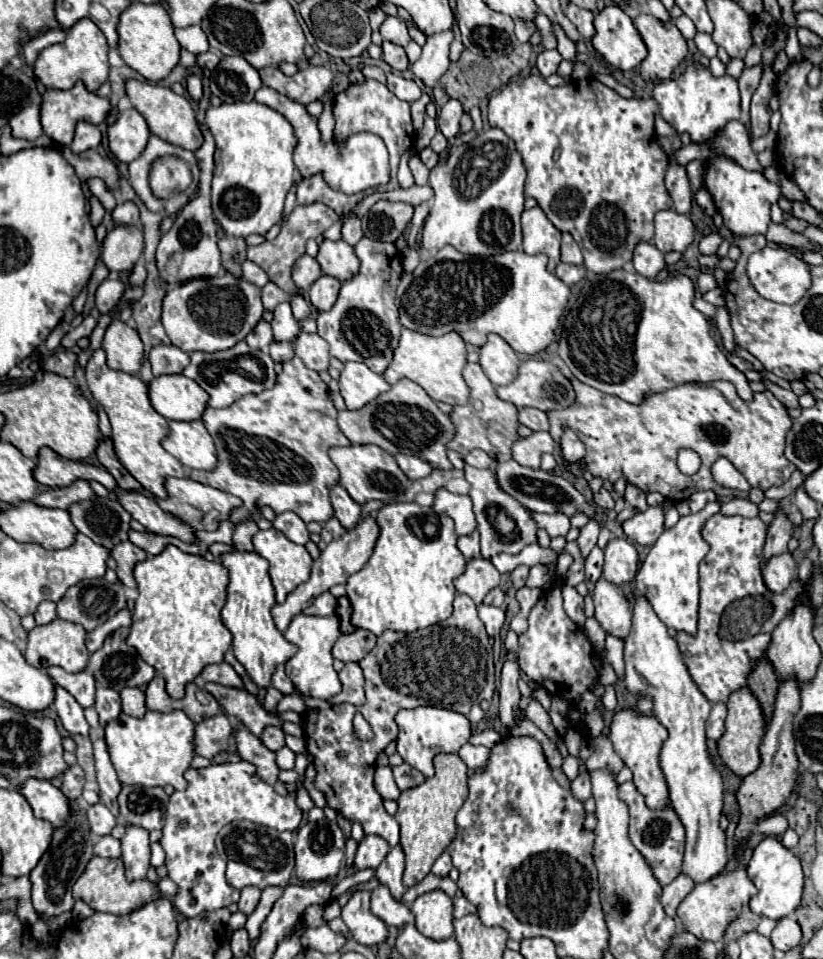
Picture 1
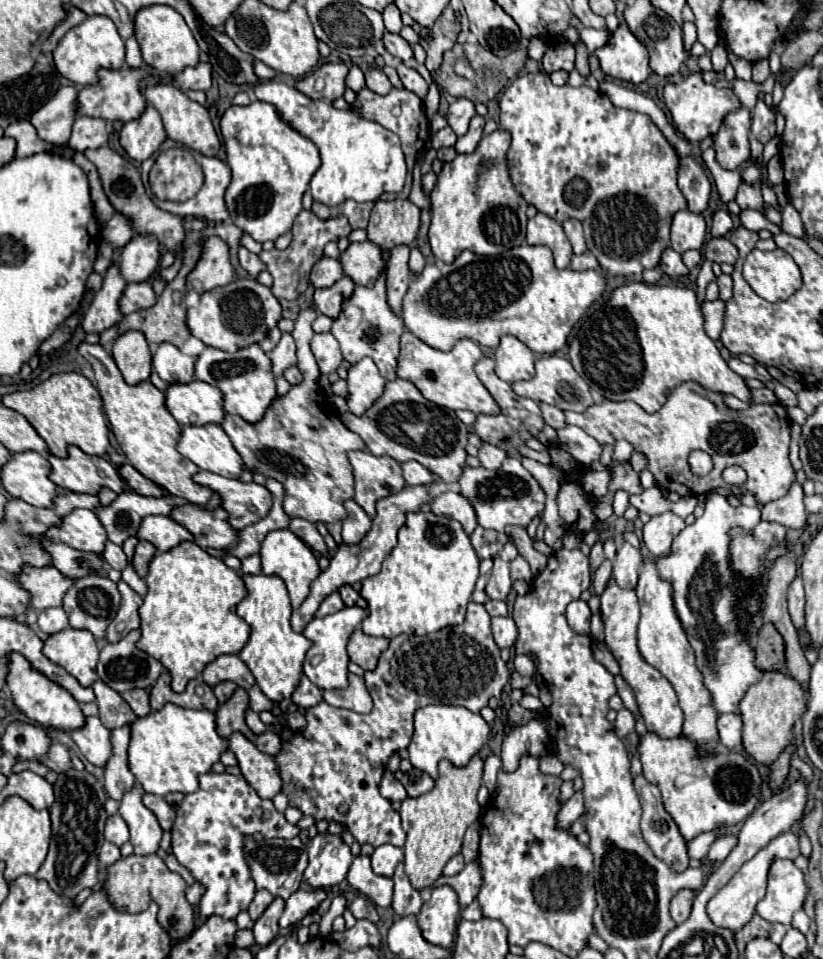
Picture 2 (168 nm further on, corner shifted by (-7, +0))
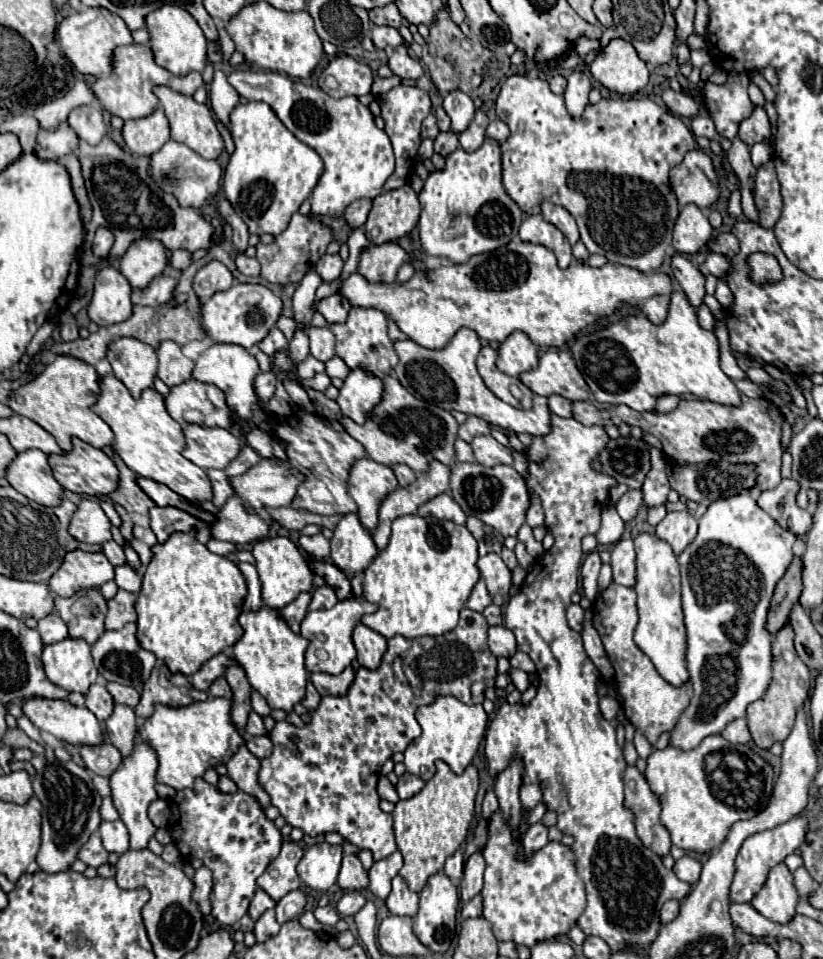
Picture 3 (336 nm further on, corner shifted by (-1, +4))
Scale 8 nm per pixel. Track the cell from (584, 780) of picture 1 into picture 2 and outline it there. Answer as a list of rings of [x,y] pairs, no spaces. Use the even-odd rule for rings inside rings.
[[[578,791],[578,793],[574,793],[574,795],[560,807],[558,819],[556,819],[558,829],[568,829],[568,827],[582,815],[582,811],[584,811],[584,797],[582,797],[582,793]]]

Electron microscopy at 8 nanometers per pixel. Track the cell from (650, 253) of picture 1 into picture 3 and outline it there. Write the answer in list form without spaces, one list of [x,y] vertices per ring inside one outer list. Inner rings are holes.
[[[674,255],[672,263],[670,263],[676,281],[682,285],[682,291],[688,295],[688,299],[692,299],[690,303],[694,307],[698,307],[706,295],[704,291],[704,275],[698,271],[698,267],[686,259],[684,255]]]

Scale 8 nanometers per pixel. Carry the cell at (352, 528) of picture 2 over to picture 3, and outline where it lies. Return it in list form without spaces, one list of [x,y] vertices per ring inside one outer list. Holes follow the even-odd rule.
[[[346,513],[340,519],[330,543],[332,563],[346,571],[346,575],[364,571],[376,557],[376,545],[370,537],[370,531],[360,523],[356,513]]]

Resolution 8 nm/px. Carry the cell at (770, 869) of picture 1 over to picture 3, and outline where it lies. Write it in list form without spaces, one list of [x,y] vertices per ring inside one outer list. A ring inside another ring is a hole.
[[[778,863],[770,869],[768,881],[760,893],[750,901],[750,905],[770,921],[788,923],[796,915],[798,891],[790,869],[784,863]]]

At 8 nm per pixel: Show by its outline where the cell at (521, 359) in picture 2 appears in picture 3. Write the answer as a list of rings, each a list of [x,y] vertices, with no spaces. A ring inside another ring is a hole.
[[[522,331],[510,333],[500,343],[496,367],[502,373],[506,373],[510,377],[518,377],[520,373],[530,371],[532,367],[536,367],[536,363],[538,363],[538,349],[528,339],[528,335],[524,335]]]

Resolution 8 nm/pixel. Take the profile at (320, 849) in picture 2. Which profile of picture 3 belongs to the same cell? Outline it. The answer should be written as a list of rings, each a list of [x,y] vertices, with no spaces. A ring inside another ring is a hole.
[[[322,841],[308,847],[296,871],[308,887],[326,891],[336,883],[340,863],[342,863],[342,847]]]

